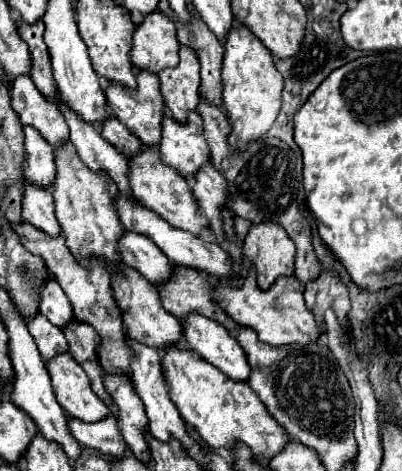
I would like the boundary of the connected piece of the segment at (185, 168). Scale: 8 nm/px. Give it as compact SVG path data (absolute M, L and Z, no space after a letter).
M192 112L188 124L176 124L176 120L164 116L158 150L164 164L182 176L192 176L210 156L210 148L202 136L202 118Z

